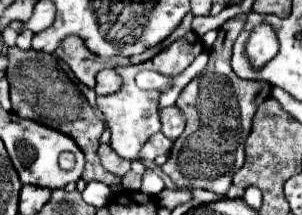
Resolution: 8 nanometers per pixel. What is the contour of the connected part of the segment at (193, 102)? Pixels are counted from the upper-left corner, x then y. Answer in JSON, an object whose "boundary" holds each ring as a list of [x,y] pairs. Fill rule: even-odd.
{"boundary":[[[234,16],[220,26],[206,68],[182,90],[176,100],[176,106],[186,116],[186,128],[174,142],[162,170],[178,188],[204,188],[224,196],[232,186],[234,170],[238,172],[244,164],[244,140],[250,132],[252,116],[272,90],[272,86],[262,80],[240,80],[230,68],[232,44],[244,24],[246,16]]]}

